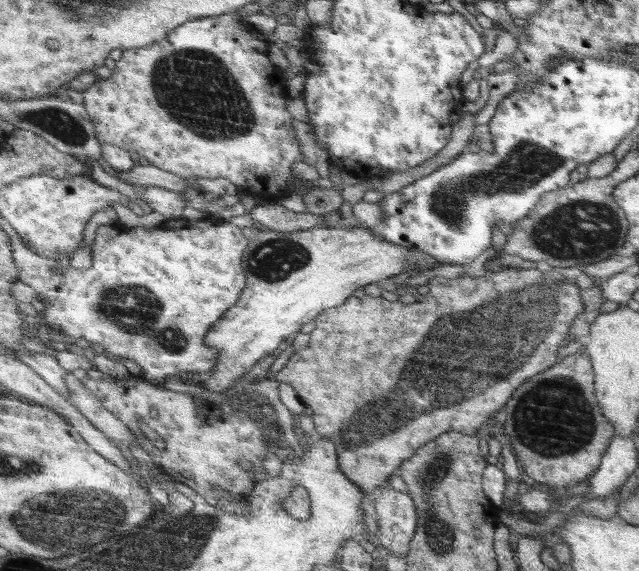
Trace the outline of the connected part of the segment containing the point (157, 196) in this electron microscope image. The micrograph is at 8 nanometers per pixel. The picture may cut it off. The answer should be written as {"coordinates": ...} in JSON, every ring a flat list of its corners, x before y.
{"coordinates":[[159,186,143,187,143,193,138,197,148,203,153,211,164,215,166,219,180,218,183,208,187,206,183,194]]}

